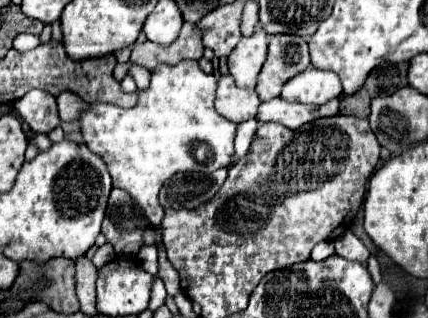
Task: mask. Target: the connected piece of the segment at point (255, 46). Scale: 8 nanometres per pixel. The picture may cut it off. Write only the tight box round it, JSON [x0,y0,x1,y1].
[229,25,269,89]

